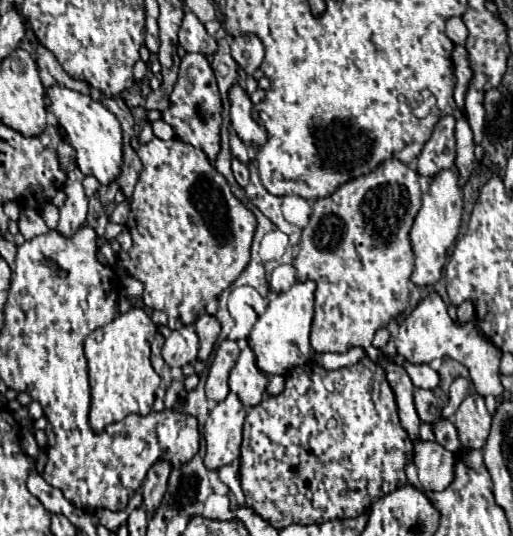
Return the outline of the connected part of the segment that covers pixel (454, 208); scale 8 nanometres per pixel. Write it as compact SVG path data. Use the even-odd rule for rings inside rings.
M453 169L439 171L431 181L429 191L425 191L421 197L421 209L409 233L415 253L415 271L411 275L411 281L415 285L433 285L439 281L443 265L447 261L447 249L453 245L459 233L461 213L463 213L463 193L459 187L459 175Z

